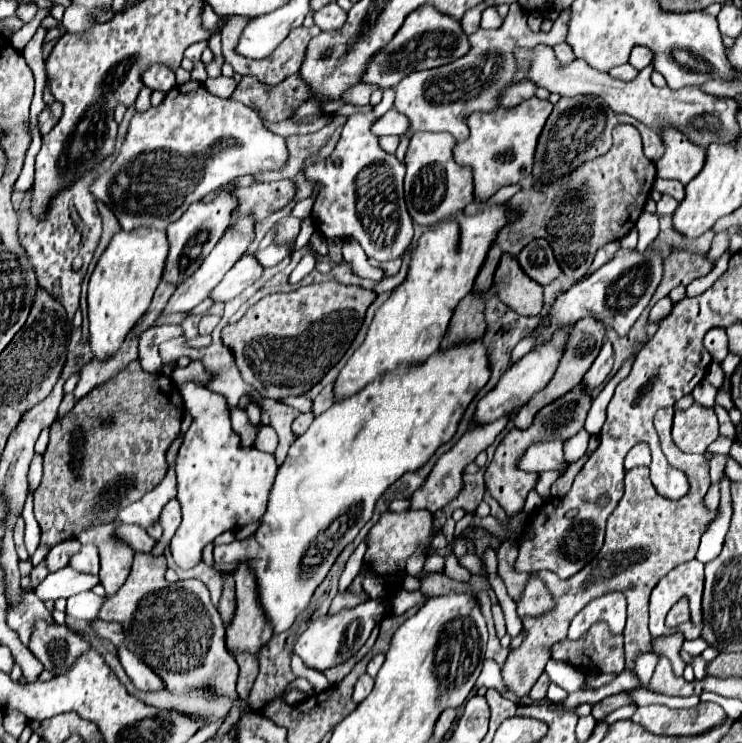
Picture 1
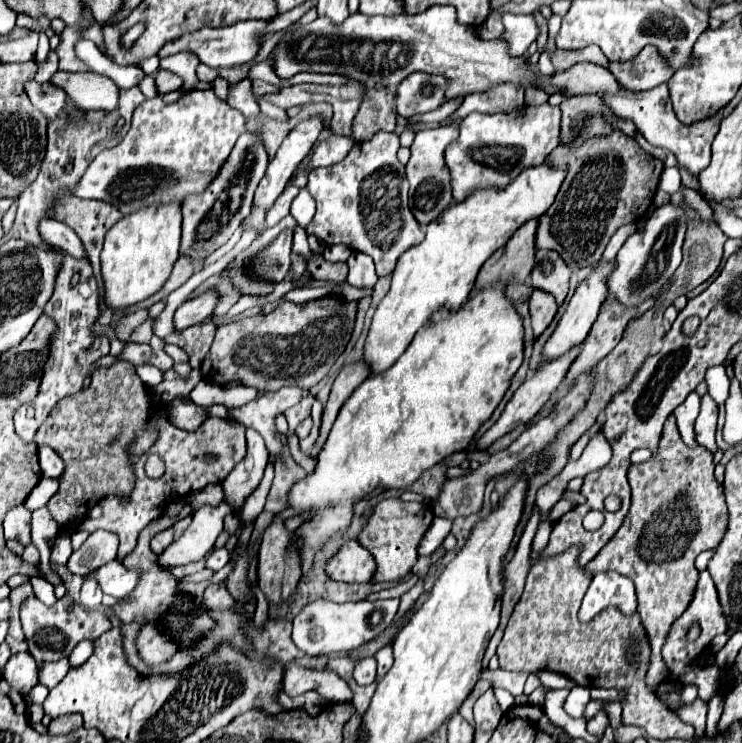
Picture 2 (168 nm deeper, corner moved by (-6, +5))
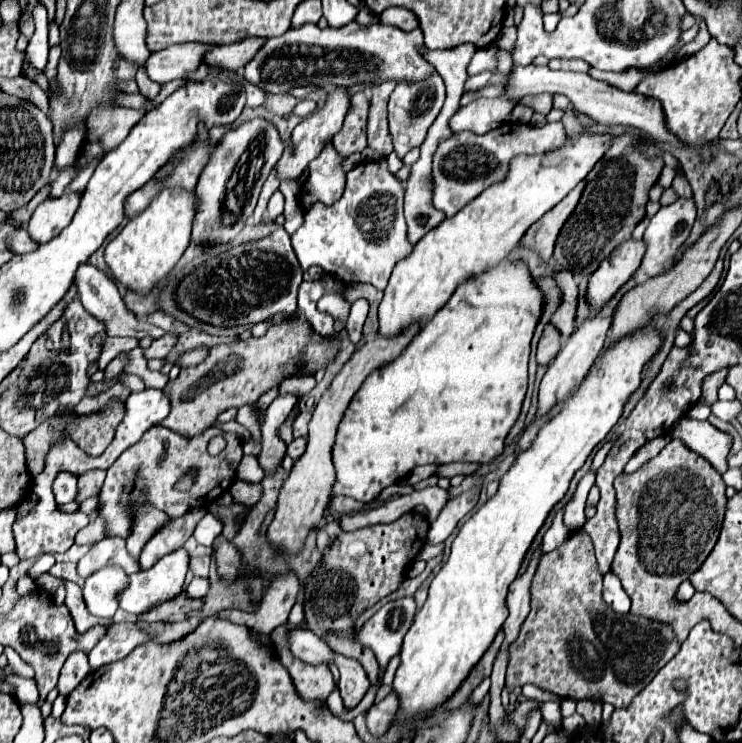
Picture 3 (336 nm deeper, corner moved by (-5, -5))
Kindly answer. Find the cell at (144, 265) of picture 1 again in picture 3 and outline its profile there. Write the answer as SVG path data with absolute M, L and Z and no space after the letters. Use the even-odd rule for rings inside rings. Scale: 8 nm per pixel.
M165 188L139 216L129 220L125 228L105 248L105 262L113 278L129 292L147 296L173 270L189 246L191 222L195 214L195 194L181 188Z

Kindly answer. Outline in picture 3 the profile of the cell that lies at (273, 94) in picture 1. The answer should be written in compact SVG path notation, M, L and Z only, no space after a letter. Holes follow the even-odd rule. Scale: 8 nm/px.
M357 92L351 96L351 110L347 110L347 118L343 122L343 128L333 137L332 144L341 154L349 156L353 152L361 152L367 146L367 110L369 110L369 100L365 98L363 92Z

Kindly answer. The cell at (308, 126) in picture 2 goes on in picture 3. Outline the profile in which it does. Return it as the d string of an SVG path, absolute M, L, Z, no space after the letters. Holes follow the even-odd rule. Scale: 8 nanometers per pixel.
M337 88L335 92L331 92L327 96L327 102L321 110L317 110L315 114L309 114L305 120L301 120L295 126L295 130L293 130L293 134L285 146L285 152L275 166L279 180L297 180L305 172L307 162L311 162L311 158L315 158L319 154L319 150L323 150L323 144L327 146L327 142L331 142L333 136L341 130L347 108L349 108L349 96L345 94L345 88Z

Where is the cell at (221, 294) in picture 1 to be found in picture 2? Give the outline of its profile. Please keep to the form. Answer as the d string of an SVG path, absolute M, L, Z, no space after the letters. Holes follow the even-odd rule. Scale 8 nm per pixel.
M204 292L198 298L184 302L174 314L174 330L182 332L188 326L204 322L214 312L216 302L218 302L218 296L212 292Z

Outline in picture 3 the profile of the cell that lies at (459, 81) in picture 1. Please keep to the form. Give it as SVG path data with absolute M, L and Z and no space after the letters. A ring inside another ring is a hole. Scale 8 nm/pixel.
M429 76L415 84L399 82L395 86L395 90L389 98L389 130L391 130L393 146L395 146L397 154L401 150L405 156L413 146L419 146L423 142L427 128L433 124L433 120L437 118L437 114L441 110L443 98L445 98L445 86L439 76Z

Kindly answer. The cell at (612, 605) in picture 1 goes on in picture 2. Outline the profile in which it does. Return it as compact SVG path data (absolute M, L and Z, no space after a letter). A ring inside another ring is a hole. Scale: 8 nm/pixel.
M618 572L596 574L584 596L578 618L582 622L590 622L600 610L604 610L608 606L620 608L620 612L624 612L624 614L636 612L637 596L630 578L626 578Z

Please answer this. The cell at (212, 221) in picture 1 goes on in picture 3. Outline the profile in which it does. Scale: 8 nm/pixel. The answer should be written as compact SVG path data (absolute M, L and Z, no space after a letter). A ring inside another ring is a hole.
M253 118L243 122L239 128L227 132L217 150L211 156L211 162L205 166L201 172L201 178L195 188L197 196L197 210L195 210L195 220L193 220L193 232L191 240L199 242L203 246L213 246L217 242L227 244L231 242L245 226L245 222L251 218L261 186L267 180L271 168L277 164L277 160L283 154L283 142L279 138L277 128L263 120L263 118ZM227 196L235 196L235 204L229 204Z

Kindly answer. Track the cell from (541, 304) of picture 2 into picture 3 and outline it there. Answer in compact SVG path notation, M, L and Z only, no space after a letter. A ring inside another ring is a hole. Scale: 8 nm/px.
M549 322L549 324L545 324L543 336L537 344L537 364L549 364L559 350L561 350L561 334Z

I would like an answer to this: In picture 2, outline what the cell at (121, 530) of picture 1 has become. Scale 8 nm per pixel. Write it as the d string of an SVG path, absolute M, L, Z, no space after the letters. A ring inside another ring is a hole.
M168 528L168 530L162 530L162 532L158 532L154 538L152 538L152 552L154 554L160 554L170 542L172 542L172 538L174 538L174 530L172 528Z

